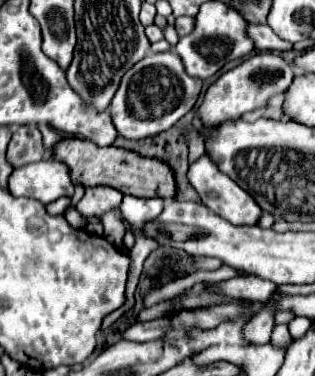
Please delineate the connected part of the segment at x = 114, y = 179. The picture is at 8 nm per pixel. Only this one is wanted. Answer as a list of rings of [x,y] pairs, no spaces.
[[[68,137],[54,149],[54,159],[64,161],[70,167],[70,177],[74,183],[82,183],[84,187],[94,185],[108,185],[118,189],[120,193],[134,195],[134,197],[162,197],[172,199],[176,197],[176,179],[170,165],[154,157],[142,157],[130,149],[122,147],[98,147],[86,139]]]

